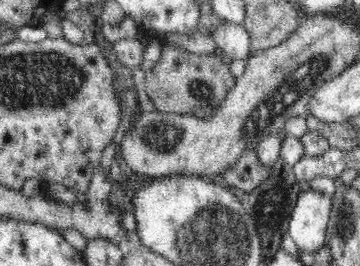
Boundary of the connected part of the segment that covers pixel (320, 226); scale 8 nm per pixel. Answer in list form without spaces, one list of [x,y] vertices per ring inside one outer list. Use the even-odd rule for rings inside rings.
[[[315,190],[301,191],[292,209],[289,234],[298,249],[314,250],[326,242],[331,197]]]

